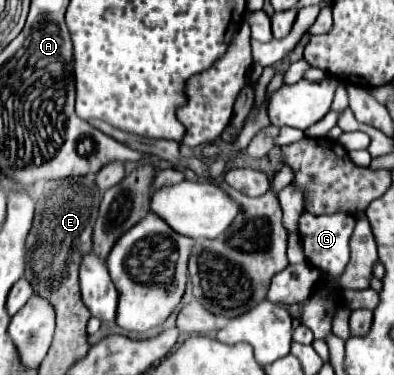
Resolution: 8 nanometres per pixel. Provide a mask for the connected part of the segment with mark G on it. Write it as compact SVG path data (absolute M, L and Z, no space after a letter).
M301 214L299 218L299 236L303 244L303 252L309 264L319 268L321 272L327 272L329 276L339 276L347 262L349 262L349 238L355 228L355 216L351 214L323 214L323 216L311 216Z

